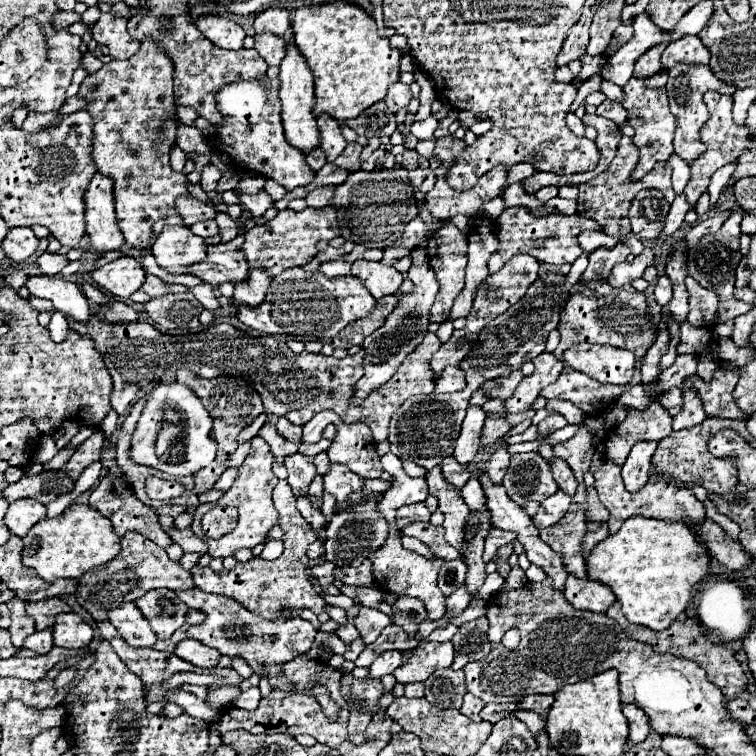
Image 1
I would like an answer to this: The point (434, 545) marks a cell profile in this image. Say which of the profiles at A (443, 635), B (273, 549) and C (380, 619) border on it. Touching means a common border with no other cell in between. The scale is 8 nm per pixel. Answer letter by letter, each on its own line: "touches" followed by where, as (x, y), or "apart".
A: apart
B: apart
C: apart

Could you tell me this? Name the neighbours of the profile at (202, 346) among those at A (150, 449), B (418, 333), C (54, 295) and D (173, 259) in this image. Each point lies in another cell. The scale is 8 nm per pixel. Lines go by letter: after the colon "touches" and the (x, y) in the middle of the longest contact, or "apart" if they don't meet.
A: touches (151, 386)
B: touches (388, 380)
C: touches (77, 319)
D: apart

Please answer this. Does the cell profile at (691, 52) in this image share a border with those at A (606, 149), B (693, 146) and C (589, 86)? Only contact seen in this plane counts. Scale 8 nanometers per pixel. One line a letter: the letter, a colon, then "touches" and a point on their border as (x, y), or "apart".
A: apart
B: touches (687, 63)
C: apart

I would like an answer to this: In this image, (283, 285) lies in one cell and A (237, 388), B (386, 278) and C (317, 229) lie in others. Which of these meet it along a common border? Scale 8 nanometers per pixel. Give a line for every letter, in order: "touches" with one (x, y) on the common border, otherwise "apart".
A: apart
B: touches (364, 286)
C: touches (286, 269)

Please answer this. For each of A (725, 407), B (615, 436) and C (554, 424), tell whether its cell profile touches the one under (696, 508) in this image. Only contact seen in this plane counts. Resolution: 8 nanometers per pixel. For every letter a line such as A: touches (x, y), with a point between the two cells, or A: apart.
A: apart
B: touches (613, 461)
C: apart

